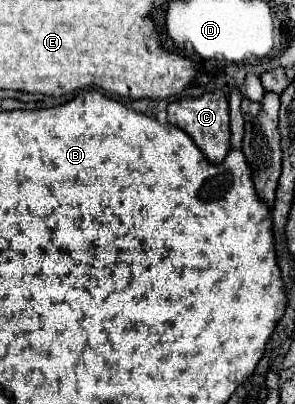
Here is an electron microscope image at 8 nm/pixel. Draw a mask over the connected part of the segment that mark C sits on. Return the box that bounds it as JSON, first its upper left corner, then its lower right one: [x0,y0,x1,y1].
[168,91,230,163]

